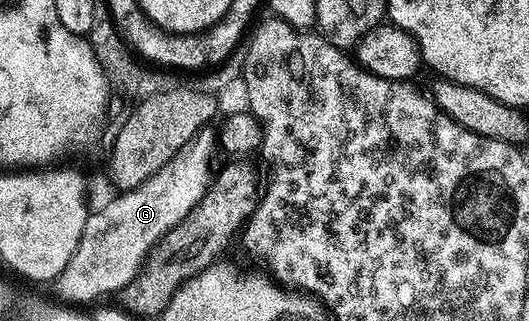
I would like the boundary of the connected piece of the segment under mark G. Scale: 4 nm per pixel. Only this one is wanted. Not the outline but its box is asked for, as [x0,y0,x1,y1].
[56,131,215,305]

